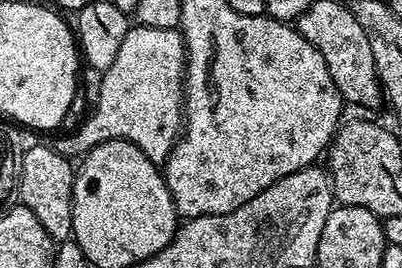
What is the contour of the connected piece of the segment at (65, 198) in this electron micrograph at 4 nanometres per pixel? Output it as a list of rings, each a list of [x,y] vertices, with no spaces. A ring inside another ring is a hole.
[[[50,144],[31,145],[22,150],[19,159],[17,178],[18,204],[29,207],[37,215],[41,227],[51,236],[51,240],[60,243],[72,238],[73,231],[73,183],[76,166],[72,158],[57,152]]]

